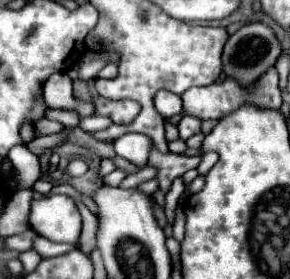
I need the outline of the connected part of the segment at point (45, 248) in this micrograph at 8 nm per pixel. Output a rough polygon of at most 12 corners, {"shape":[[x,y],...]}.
{"shape":[[36,237],[34,249],[42,257],[64,255],[76,245],[58,245]]}

